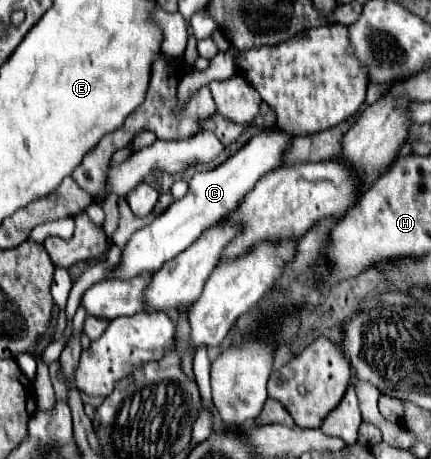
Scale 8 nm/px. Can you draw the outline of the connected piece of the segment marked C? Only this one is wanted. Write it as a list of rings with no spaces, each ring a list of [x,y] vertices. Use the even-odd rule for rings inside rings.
[[[262,131],[260,135],[252,137],[236,155],[232,155],[226,163],[212,171],[196,173],[190,179],[190,189],[186,197],[174,201],[162,215],[158,215],[150,225],[138,229],[126,247],[122,249],[120,263],[110,271],[108,279],[134,279],[142,273],[154,273],[158,271],[164,261],[174,259],[178,253],[182,253],[188,245],[192,245],[200,233],[214,225],[214,221],[228,215],[232,209],[236,209],[238,201],[254,187],[254,183],[268,171],[282,167],[282,155],[288,147],[290,135],[284,131]]]

